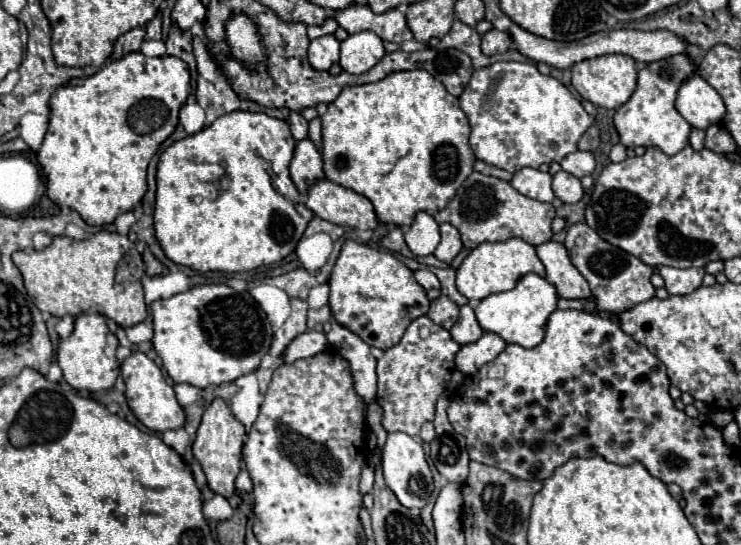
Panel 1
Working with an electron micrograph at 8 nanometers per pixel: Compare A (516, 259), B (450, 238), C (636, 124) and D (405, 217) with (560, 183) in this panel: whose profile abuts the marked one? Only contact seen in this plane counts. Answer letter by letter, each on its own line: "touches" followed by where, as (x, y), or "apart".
A: apart
B: apart
C: apart
D: apart

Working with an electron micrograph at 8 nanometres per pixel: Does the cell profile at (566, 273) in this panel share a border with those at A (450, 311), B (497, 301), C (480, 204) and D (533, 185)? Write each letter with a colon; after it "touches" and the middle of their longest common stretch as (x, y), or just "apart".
A: apart
B: touches (554, 286)
C: touches (543, 241)
D: apart

